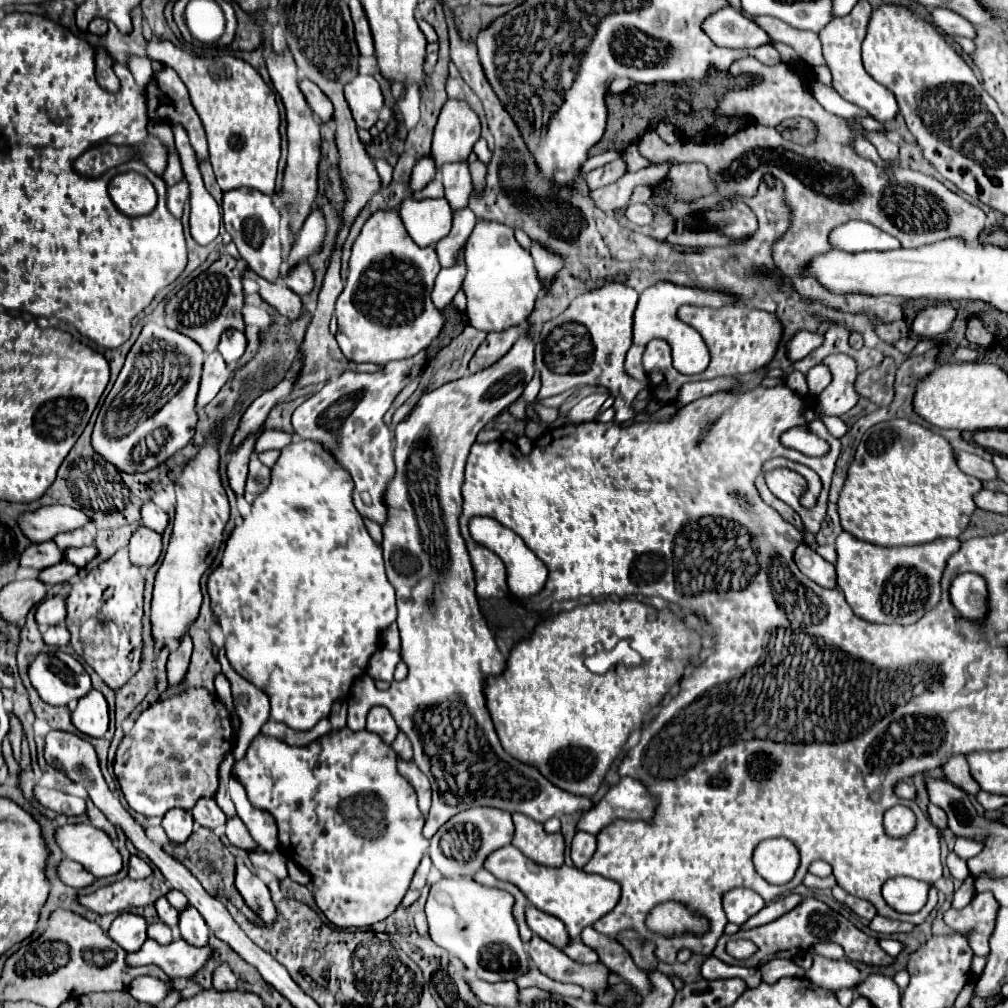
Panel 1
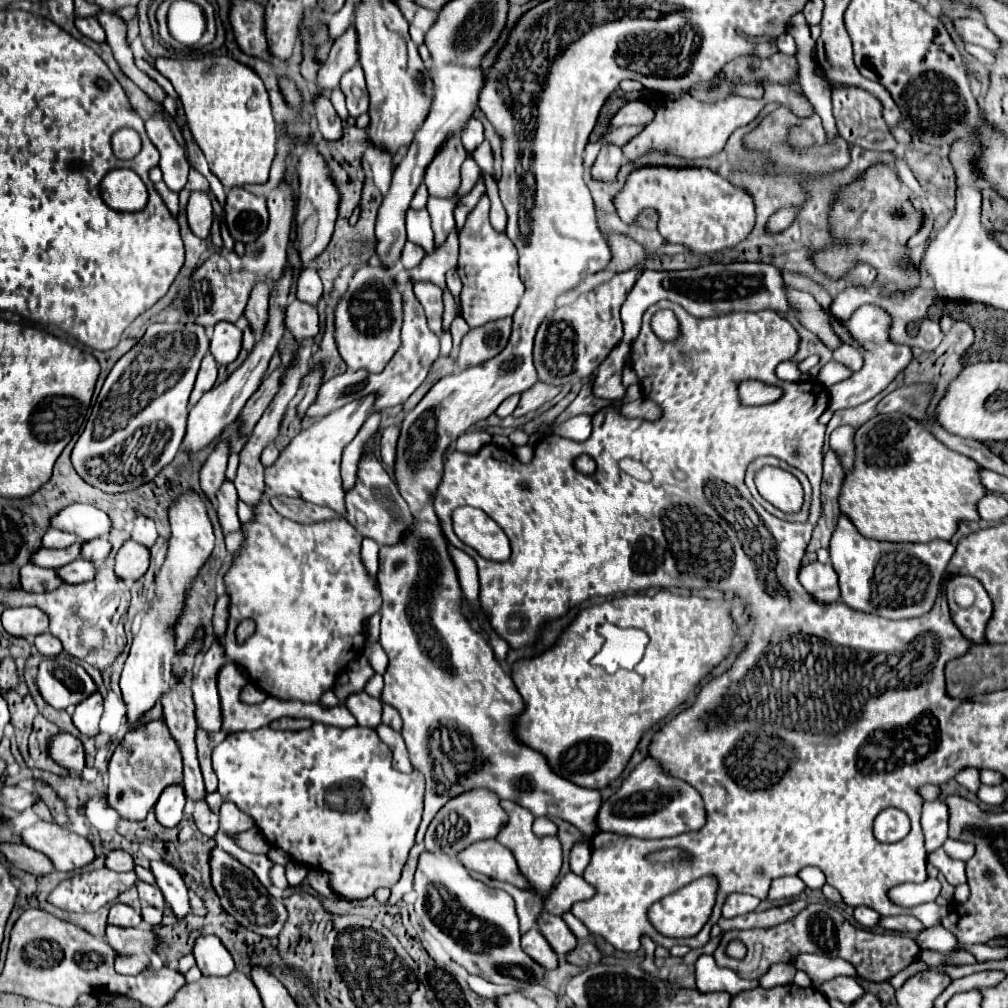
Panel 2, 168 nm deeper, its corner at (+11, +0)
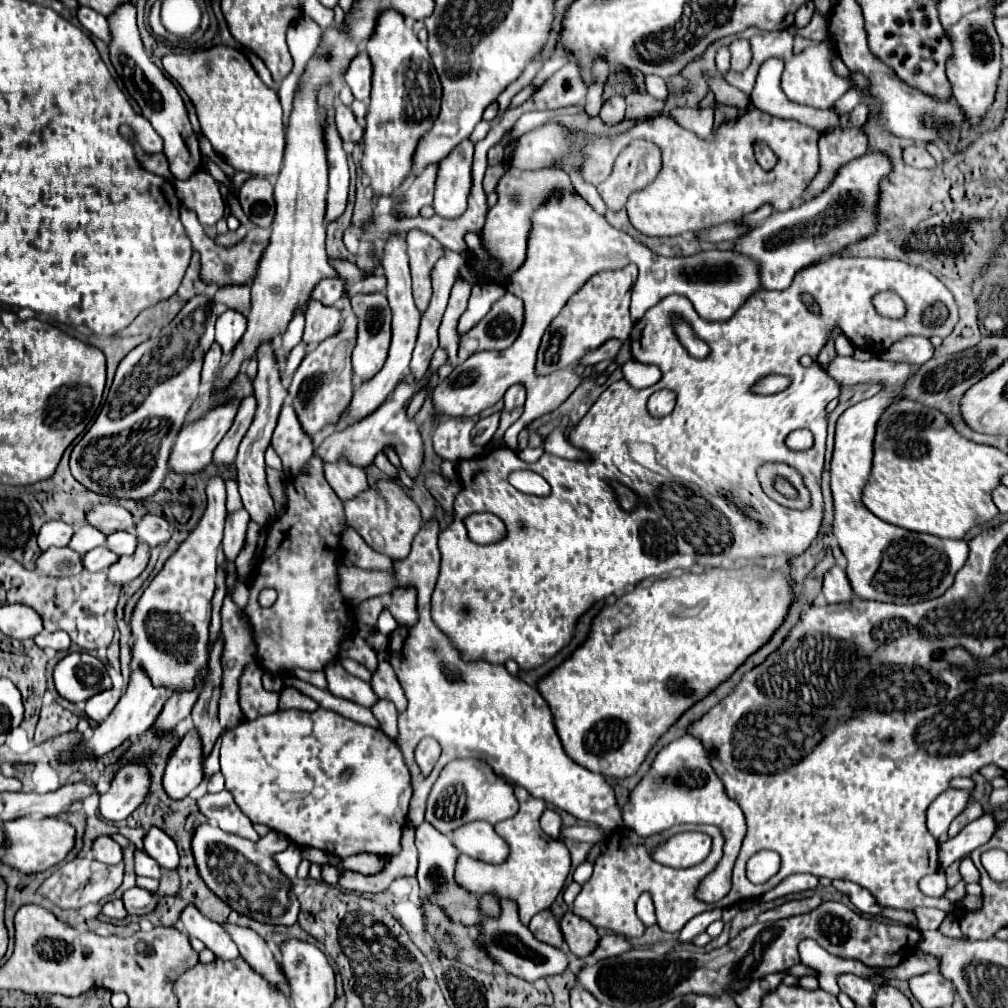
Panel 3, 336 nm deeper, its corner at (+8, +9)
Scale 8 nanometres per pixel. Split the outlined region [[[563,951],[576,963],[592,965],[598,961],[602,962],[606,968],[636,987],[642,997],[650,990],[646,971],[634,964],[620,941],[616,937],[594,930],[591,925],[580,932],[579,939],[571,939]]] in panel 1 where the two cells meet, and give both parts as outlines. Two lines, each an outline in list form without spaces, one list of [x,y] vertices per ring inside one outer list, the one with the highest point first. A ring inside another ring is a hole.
[[[590,925],[580,932],[579,939],[584,945],[596,951],[599,962],[602,962],[606,968],[636,987],[637,992],[642,997],[650,990],[650,982],[646,971],[634,964],[632,957],[616,937],[602,934]]]
[[[571,939],[568,946],[565,946],[564,954],[571,958],[573,962],[592,965],[599,961],[599,956],[595,950],[583,944],[580,939]]]

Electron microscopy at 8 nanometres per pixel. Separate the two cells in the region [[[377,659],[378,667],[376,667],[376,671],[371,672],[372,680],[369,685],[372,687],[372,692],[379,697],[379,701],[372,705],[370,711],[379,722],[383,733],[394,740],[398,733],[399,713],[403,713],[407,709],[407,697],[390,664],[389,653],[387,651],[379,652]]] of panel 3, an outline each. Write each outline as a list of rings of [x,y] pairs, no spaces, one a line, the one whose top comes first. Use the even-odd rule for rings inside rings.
[[[387,651],[379,652],[377,659],[378,667],[376,667],[376,671],[371,672],[372,680],[369,682],[372,692],[379,699],[391,701],[396,706],[397,712],[403,713],[407,709],[407,697],[390,664],[389,653]]]
[[[379,699],[375,705],[372,705],[370,711],[379,722],[383,733],[394,740],[398,733],[397,719],[399,717],[396,706],[391,701]]]

